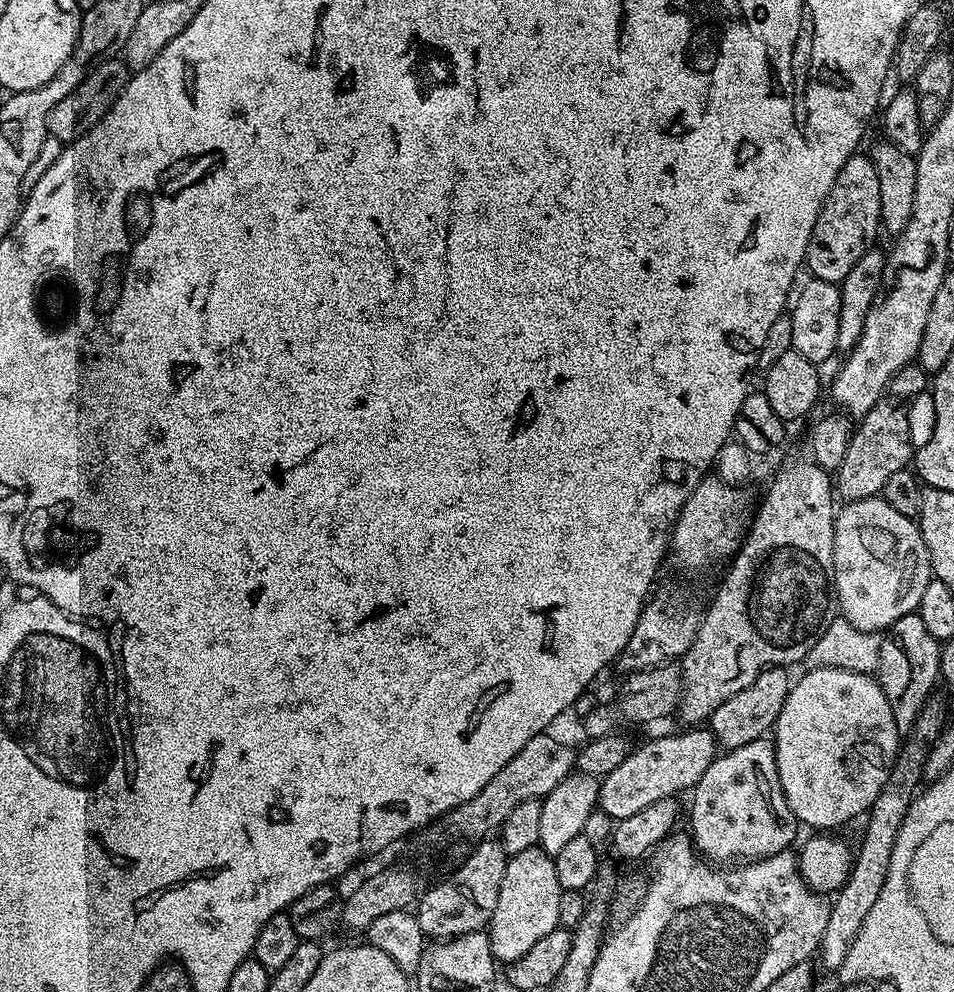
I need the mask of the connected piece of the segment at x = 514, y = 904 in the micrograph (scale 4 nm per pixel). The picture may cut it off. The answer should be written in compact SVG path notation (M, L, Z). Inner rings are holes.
M537 846L509 856L506 874L502 874L502 886L498 890L498 906L494 906L494 914L486 929L497 961L513 964L526 954L526 950L542 942L550 930L561 927L558 918L560 893L555 862L543 848Z

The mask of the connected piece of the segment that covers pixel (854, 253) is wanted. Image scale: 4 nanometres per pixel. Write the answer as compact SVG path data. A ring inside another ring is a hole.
M857 154L852 156L838 170L838 178L834 178L834 186L818 214L818 222L814 222L814 230L810 234L806 268L818 280L825 280L839 285L854 270L858 258L866 254L877 243L876 235L881 235L880 207L882 194L878 194L878 170L874 166L871 155Z

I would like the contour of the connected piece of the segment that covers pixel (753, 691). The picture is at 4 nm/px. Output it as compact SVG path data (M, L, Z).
M784 666L762 669L758 678L754 678L754 682L746 686L746 690L726 698L726 702L722 702L718 710L714 710L714 714L710 717L710 727L721 749L741 748L746 746L746 742L767 737L775 729L776 719L778 714L782 714L782 706L790 691L788 672L789 669Z

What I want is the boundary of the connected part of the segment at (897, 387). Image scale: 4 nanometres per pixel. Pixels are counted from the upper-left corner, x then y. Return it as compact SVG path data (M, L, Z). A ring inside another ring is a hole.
M909 366L895 372L880 401L855 425L846 458L834 473L834 488L839 499L841 496L841 501L879 497L886 481L898 470L909 467L914 456L914 443L912 444L912 424L908 421L908 408L904 405L904 400L914 399L929 384L929 373L919 366Z

